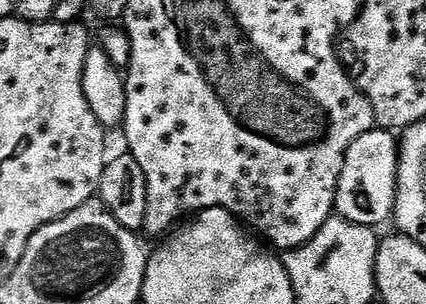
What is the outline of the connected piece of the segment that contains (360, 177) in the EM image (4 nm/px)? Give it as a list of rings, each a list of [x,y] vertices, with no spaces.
[[[375,129],[356,137],[346,151],[334,194],[337,218],[375,229],[391,218],[398,192],[398,144],[395,132]]]

